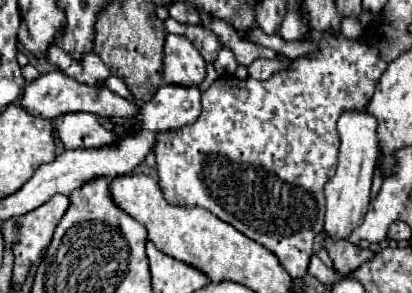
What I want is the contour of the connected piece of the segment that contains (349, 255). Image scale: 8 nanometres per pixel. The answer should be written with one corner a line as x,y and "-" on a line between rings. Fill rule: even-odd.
325,239
325,249
339,273
351,273
357,267
361,267
365,261
373,259
375,253
371,249
361,249
359,245
353,245
351,241
331,241

